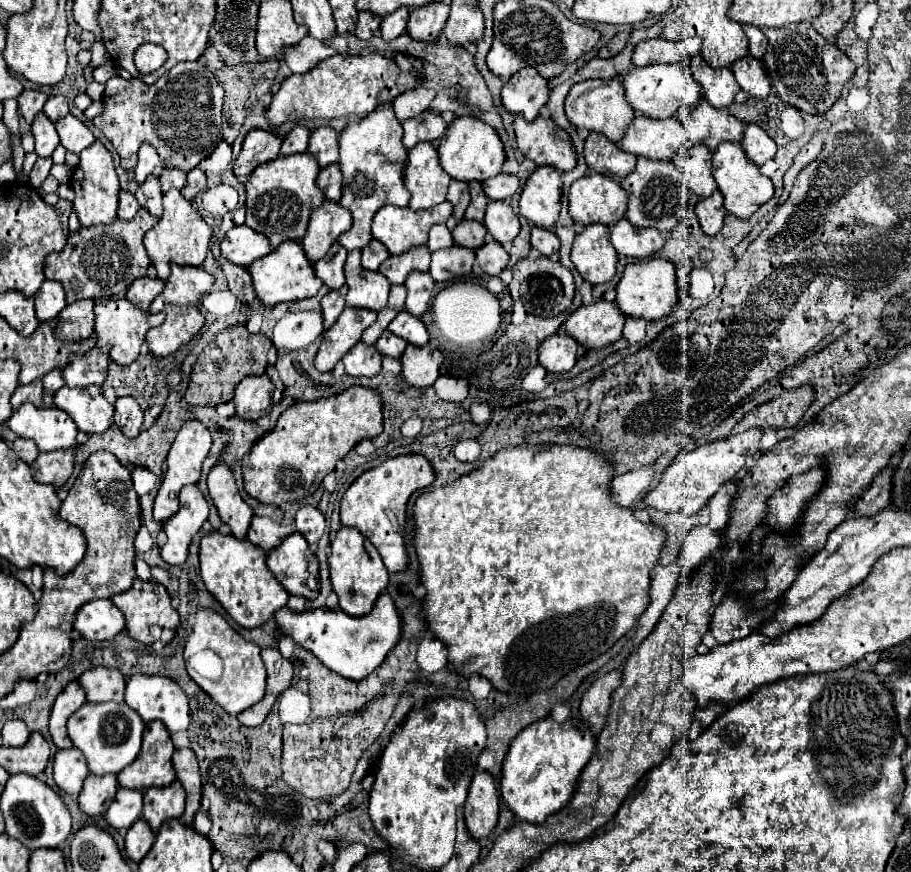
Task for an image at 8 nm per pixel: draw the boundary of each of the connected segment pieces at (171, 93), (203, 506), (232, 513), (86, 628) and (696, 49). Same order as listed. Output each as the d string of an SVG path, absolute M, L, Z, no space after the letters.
M180 62L162 76L162 84L144 86L126 81L119 75L105 84L104 112L92 122L112 142L120 154L124 170L134 170L138 148L148 142L156 148L164 168L180 168L190 172L208 158L222 142L222 98L224 90L214 74L200 62Z
M184 486L180 490L180 510L178 510L178 514L174 514L168 522L164 522L164 532L168 534L168 542L160 548L160 556L166 564L182 566L186 562L192 536L202 528L206 518L208 518L208 502L202 496L202 492L198 490L198 486Z
M220 460L208 474L208 490L222 522L230 526L232 536L246 538L248 524L252 520L252 508L238 494L234 474L224 460Z
M90 600L78 608L72 626L86 640L110 640L124 630L124 614L110 600Z
M654 38L654 40L644 40L634 48L632 64L636 68L650 64L676 64L696 54L700 54L700 38L688 38L680 42Z

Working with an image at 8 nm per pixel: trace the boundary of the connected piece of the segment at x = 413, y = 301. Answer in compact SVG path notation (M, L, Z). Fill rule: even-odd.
M410 272L408 280L404 282L408 296L406 296L406 310L412 316L422 316L428 310L432 292L434 292L434 280L426 272Z

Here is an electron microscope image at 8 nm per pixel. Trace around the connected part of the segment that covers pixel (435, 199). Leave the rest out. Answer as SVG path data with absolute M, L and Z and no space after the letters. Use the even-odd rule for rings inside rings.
M416 144L408 152L408 162L404 170L404 186L410 192L412 210L426 210L446 200L446 190L450 176L440 168L438 152L432 144Z

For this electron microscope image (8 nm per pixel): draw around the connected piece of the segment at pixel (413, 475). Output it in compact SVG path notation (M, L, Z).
M406 454L388 458L380 466L364 472L344 492L340 502L342 524L358 528L374 544L388 572L404 570L408 562L402 538L402 530L406 524L406 502L416 490L430 486L434 480L436 480L434 468L422 454Z

